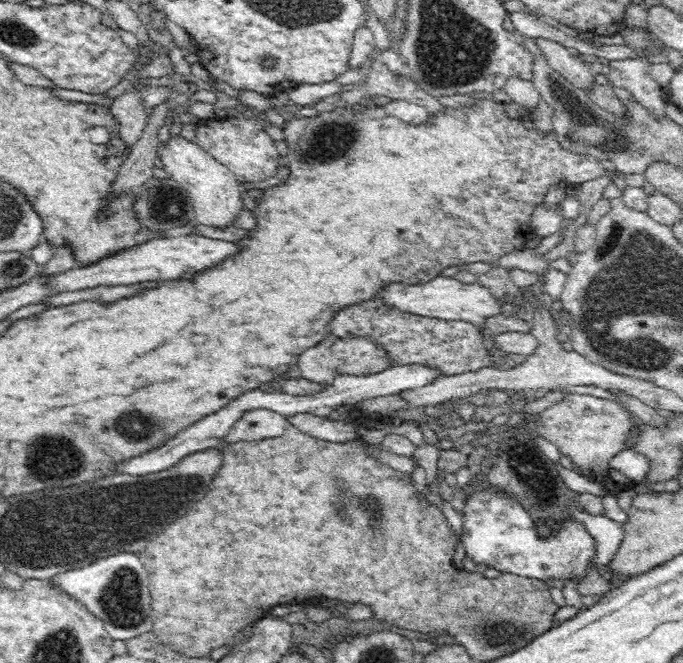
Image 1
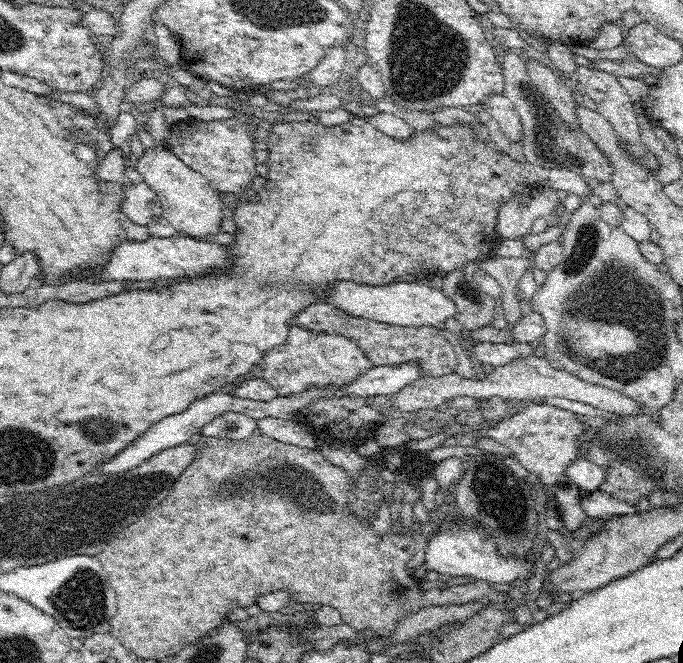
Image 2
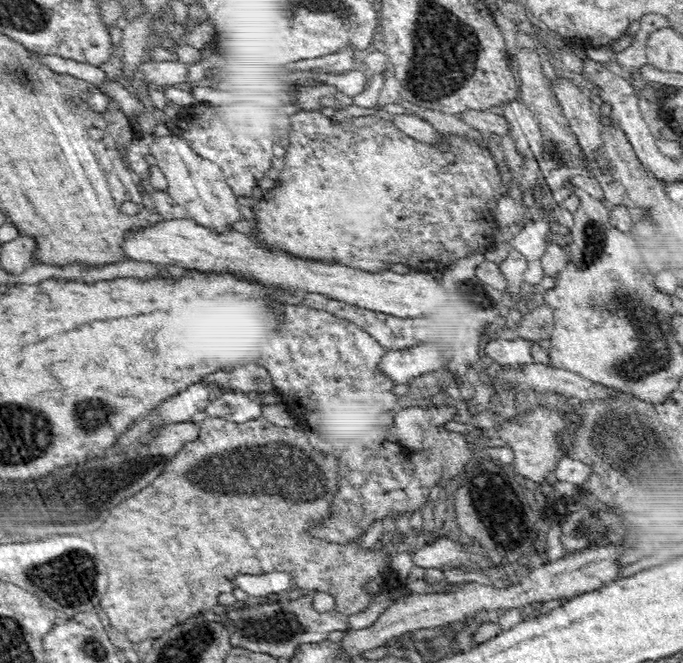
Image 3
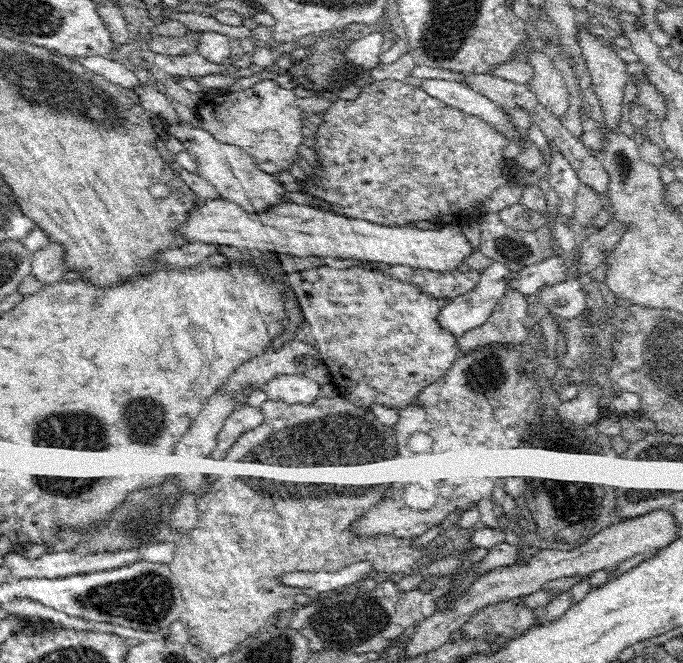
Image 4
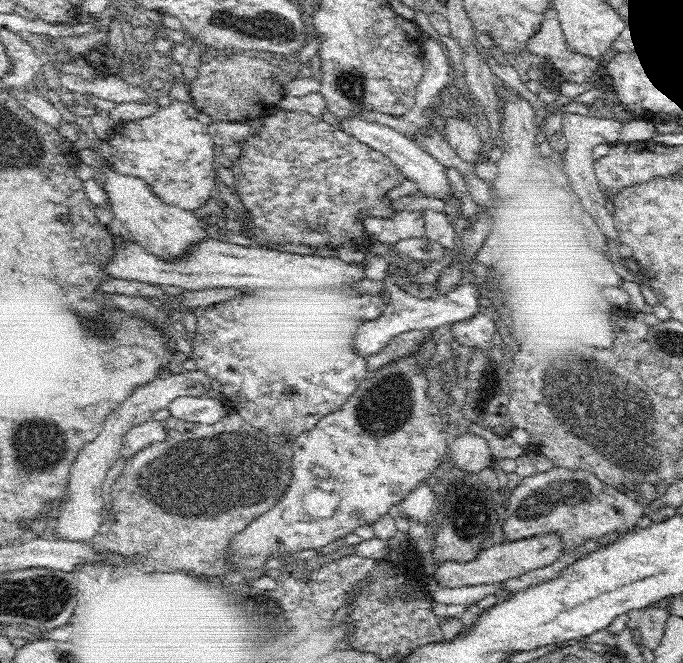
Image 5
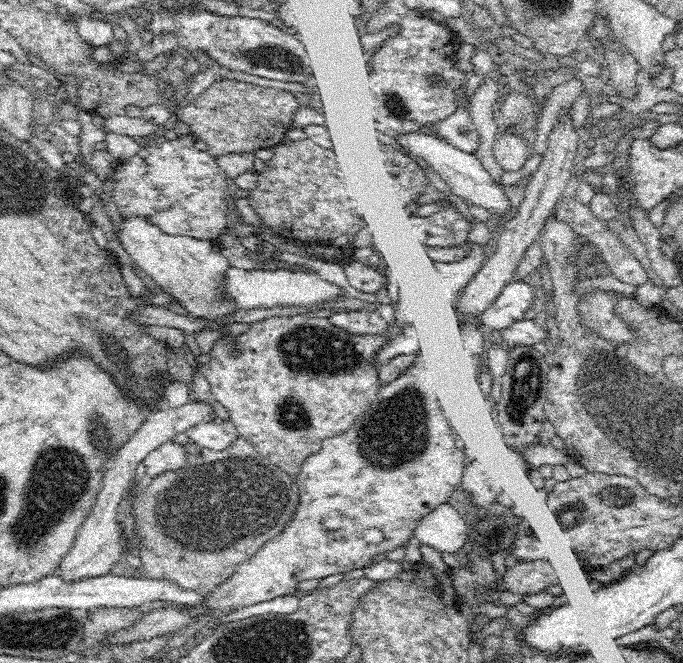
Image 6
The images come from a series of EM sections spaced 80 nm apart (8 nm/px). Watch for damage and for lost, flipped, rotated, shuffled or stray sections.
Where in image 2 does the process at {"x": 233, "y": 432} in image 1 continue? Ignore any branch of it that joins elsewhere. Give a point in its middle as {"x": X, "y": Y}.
{"x": 232, "y": 426}

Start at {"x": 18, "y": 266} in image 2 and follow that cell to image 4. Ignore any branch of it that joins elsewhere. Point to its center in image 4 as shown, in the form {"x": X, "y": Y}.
{"x": 46, "y": 264}

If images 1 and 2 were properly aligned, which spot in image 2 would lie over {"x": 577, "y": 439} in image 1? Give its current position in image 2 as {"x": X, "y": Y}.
{"x": 552, "y": 455}

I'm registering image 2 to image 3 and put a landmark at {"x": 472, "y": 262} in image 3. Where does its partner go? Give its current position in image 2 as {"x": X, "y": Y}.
{"x": 457, "y": 261}

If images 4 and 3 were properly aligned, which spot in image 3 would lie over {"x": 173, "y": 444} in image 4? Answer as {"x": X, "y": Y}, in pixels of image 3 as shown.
{"x": 103, "y": 439}

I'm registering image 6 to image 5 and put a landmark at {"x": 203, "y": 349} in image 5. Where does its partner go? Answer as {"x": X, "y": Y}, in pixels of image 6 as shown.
{"x": 224, "y": 381}

